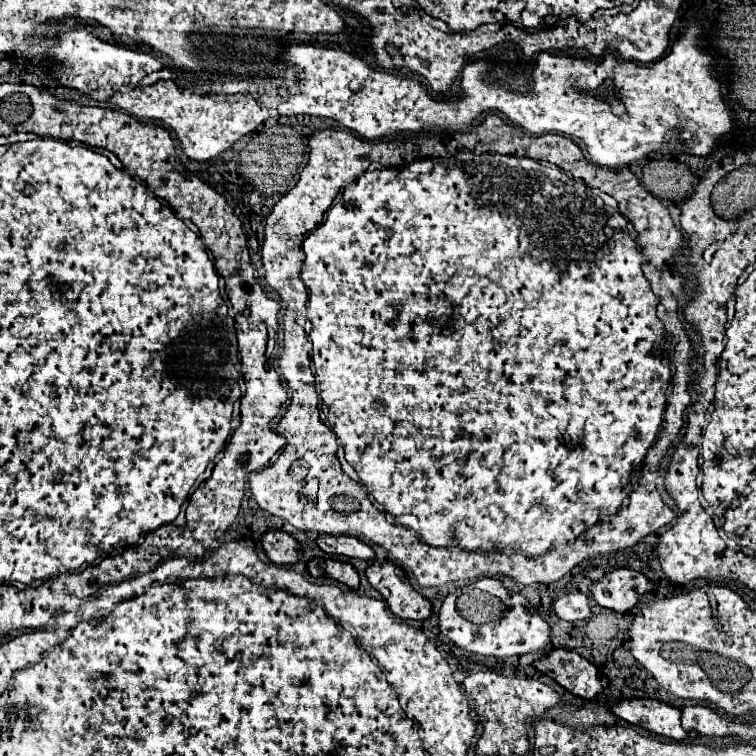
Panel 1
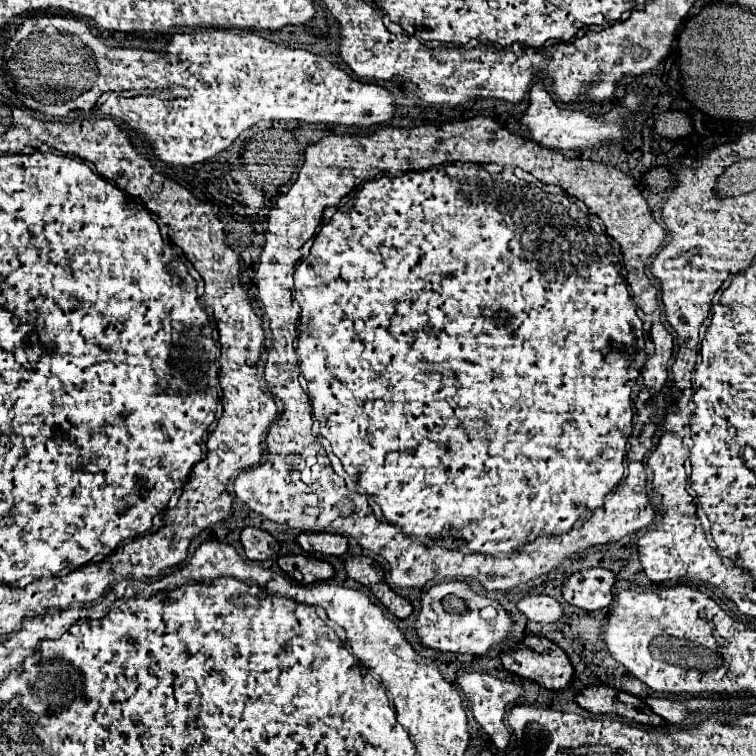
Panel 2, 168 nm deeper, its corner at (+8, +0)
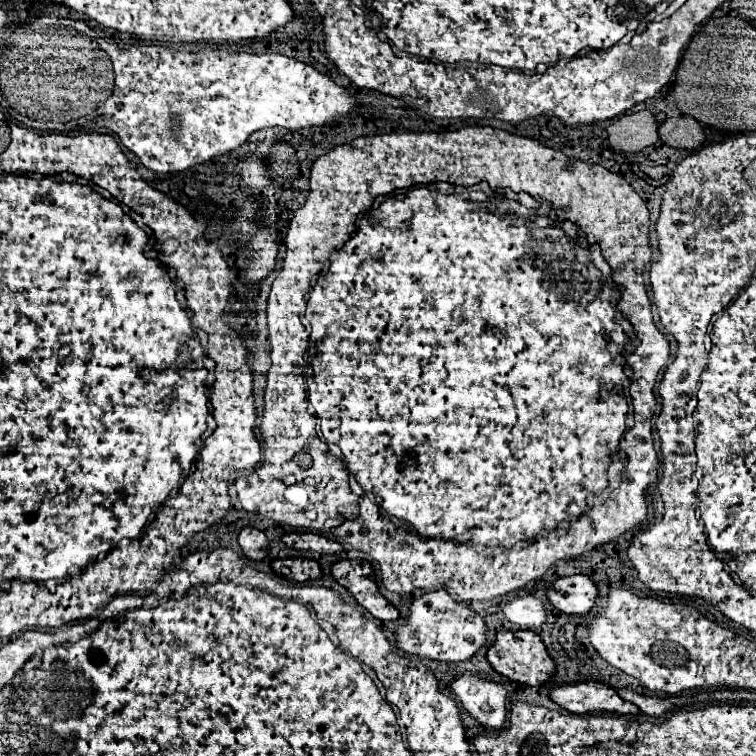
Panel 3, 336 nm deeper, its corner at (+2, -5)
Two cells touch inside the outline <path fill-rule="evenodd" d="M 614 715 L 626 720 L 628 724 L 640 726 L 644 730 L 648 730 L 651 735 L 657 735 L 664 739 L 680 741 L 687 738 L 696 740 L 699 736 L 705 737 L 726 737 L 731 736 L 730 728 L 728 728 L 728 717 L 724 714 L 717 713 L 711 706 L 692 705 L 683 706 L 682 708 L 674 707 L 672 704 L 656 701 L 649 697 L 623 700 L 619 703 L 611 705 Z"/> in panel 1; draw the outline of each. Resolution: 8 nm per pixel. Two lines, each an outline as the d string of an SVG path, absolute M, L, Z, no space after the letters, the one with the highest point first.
M649 697L623 700L611 705L614 715L626 720L628 724L640 726L651 735L664 739L680 741L687 738L696 740L699 733L686 733L681 724L682 709L672 704L656 701Z
M699 704L681 709L681 724L686 733L695 732L705 737L731 736L728 717L717 713L711 706Z

